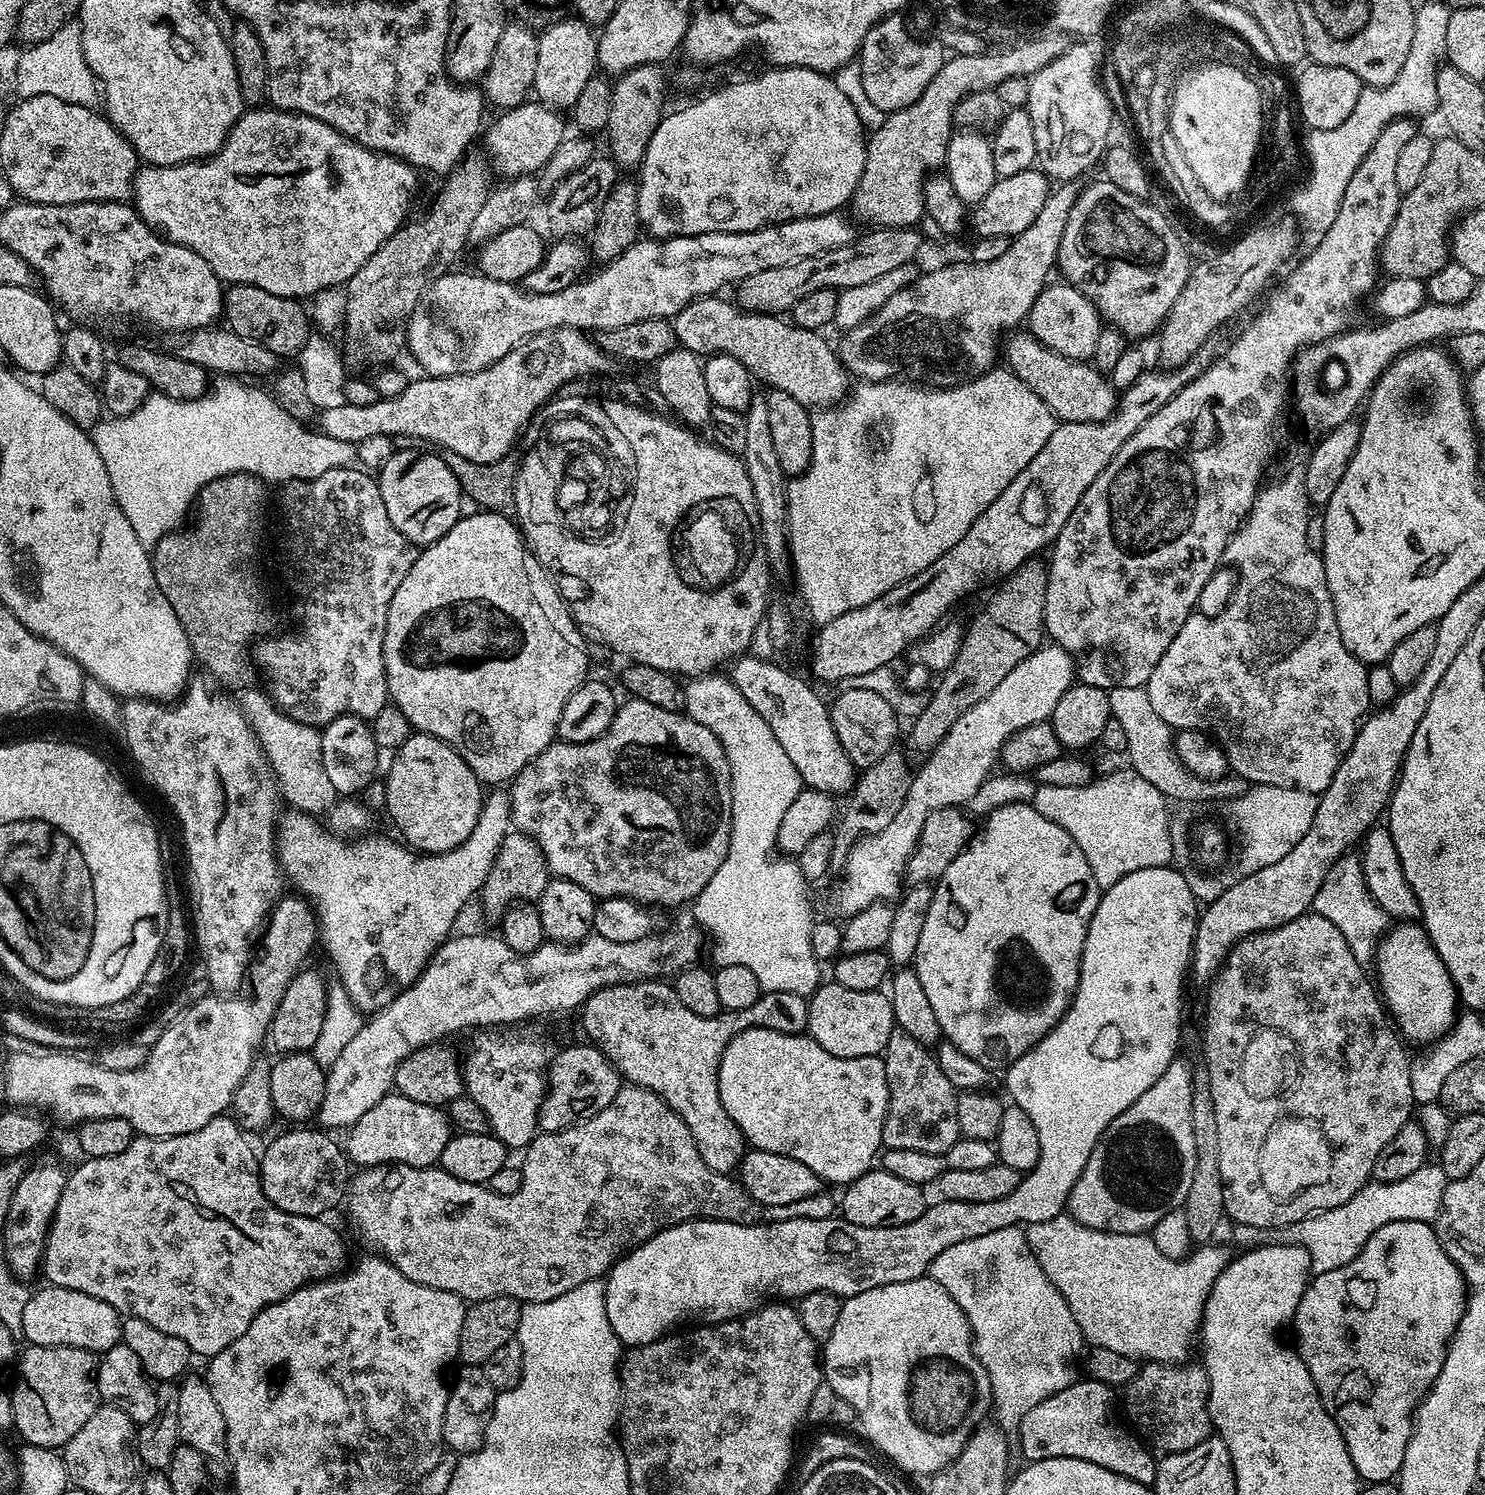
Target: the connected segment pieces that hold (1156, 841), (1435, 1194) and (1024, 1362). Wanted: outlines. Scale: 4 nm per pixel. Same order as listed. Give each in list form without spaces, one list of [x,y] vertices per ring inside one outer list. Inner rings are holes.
[[[1124,766],[1121,772],[1112,772],[1109,776],[1094,778],[1086,786],[1046,786],[1040,784],[1036,789],[1034,798],[1030,801],[1034,810],[1042,814],[1042,818],[1050,818],[1074,842],[1078,842],[1078,850],[1086,854],[1086,862],[1090,862],[1090,870],[1094,874],[1094,882],[1098,882],[1100,889],[1114,886],[1118,878],[1126,878],[1126,874],[1134,874],[1134,870],[1146,870],[1147,868],[1162,868],[1173,863],[1172,846],[1173,825],[1168,824],[1169,801],[1154,788],[1141,774],[1138,774],[1128,766]]]
[[[1426,1162],[1421,1168],[1414,1170],[1414,1174],[1406,1174],[1406,1178],[1401,1180],[1369,1182],[1358,1190],[1358,1194],[1354,1194],[1354,1198],[1342,1202],[1342,1206],[1334,1206],[1325,1212],[1317,1212],[1309,1216],[1308,1219],[1299,1220],[1285,1228],[1262,1229],[1233,1223],[1232,1239],[1236,1244],[1240,1243],[1239,1247],[1244,1250],[1259,1248],[1262,1244],[1297,1244],[1306,1250],[1306,1254],[1310,1254],[1310,1266],[1313,1273],[1338,1270],[1338,1266],[1346,1266],[1346,1262],[1350,1262],[1355,1258],[1366,1246],[1366,1242],[1370,1242],[1372,1235],[1378,1230],[1382,1230],[1382,1226],[1386,1226],[1390,1222],[1435,1221],[1440,1214],[1442,1194],[1446,1190],[1448,1181],[1448,1176],[1441,1170],[1439,1163]]]
[[[1023,1227],[990,1230],[990,1234],[982,1234],[982,1238],[970,1238],[966,1242],[958,1242],[958,1246],[949,1246],[948,1249],[942,1250],[942,1254],[938,1254],[938,1258],[934,1258],[934,1262],[928,1267],[927,1275],[931,1276],[934,1282],[938,1282],[938,1286],[946,1289],[950,1298],[954,1298],[954,1302],[958,1302],[962,1314],[966,1314],[968,1324],[972,1328],[972,1347],[975,1348],[976,1357],[982,1362],[982,1366],[990,1378],[994,1416],[996,1412],[994,1420],[999,1427],[1005,1430],[1019,1429],[1022,1418],[1026,1414],[1030,1414],[1030,1410],[1034,1410],[1034,1406],[1038,1406],[1038,1402],[1046,1402],[1046,1398],[1050,1398],[1050,1394],[1058,1394],[1058,1390],[1066,1390],[1066,1386],[1076,1383],[1078,1379],[1076,1359],[1079,1358],[1080,1351],[1082,1351],[1082,1356],[1086,1348],[1084,1335],[1078,1322],[1074,1322],[1074,1314],[1070,1314],[1070,1306],[1066,1302],[1066,1298],[1062,1298],[1062,1294],[1054,1286],[1054,1282],[1050,1282],[1050,1278],[1046,1278],[1046,1270],[1042,1270],[1042,1266],[1038,1266],[1038,1258],[1034,1258],[1034,1254],[1030,1250]]]

